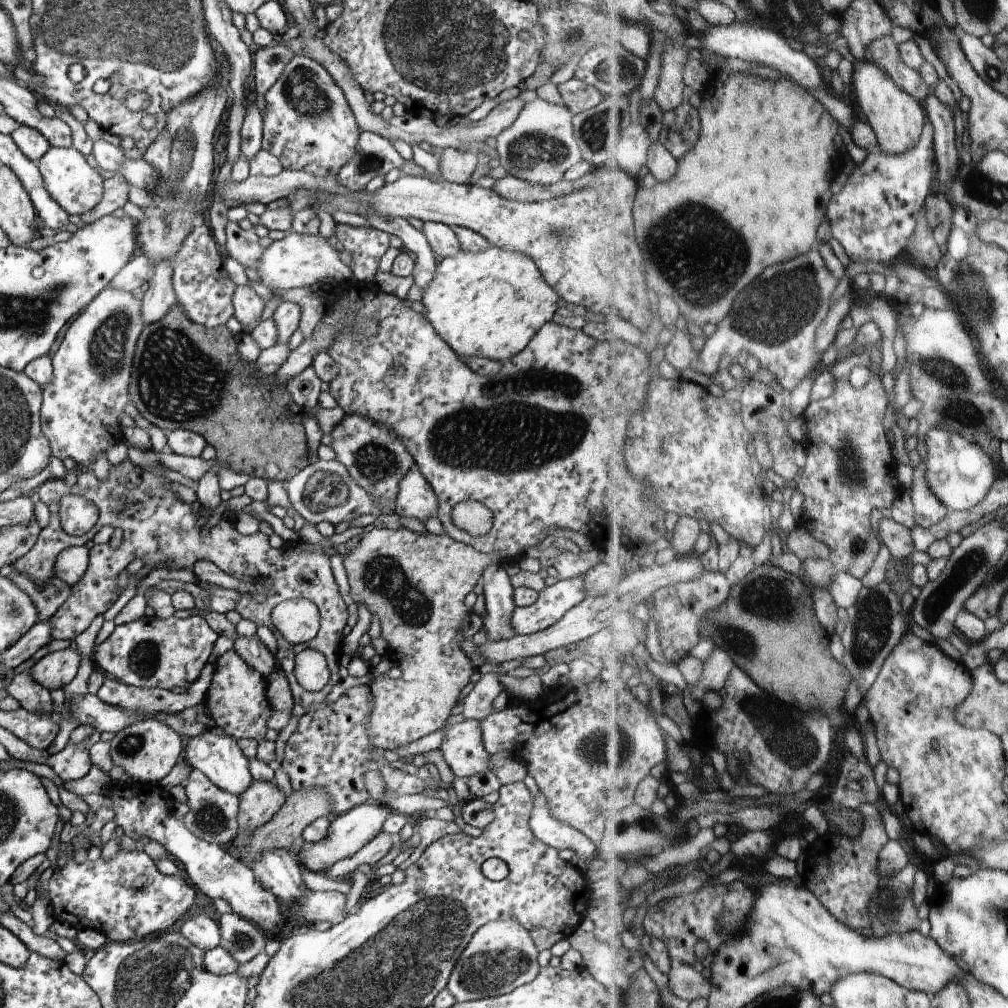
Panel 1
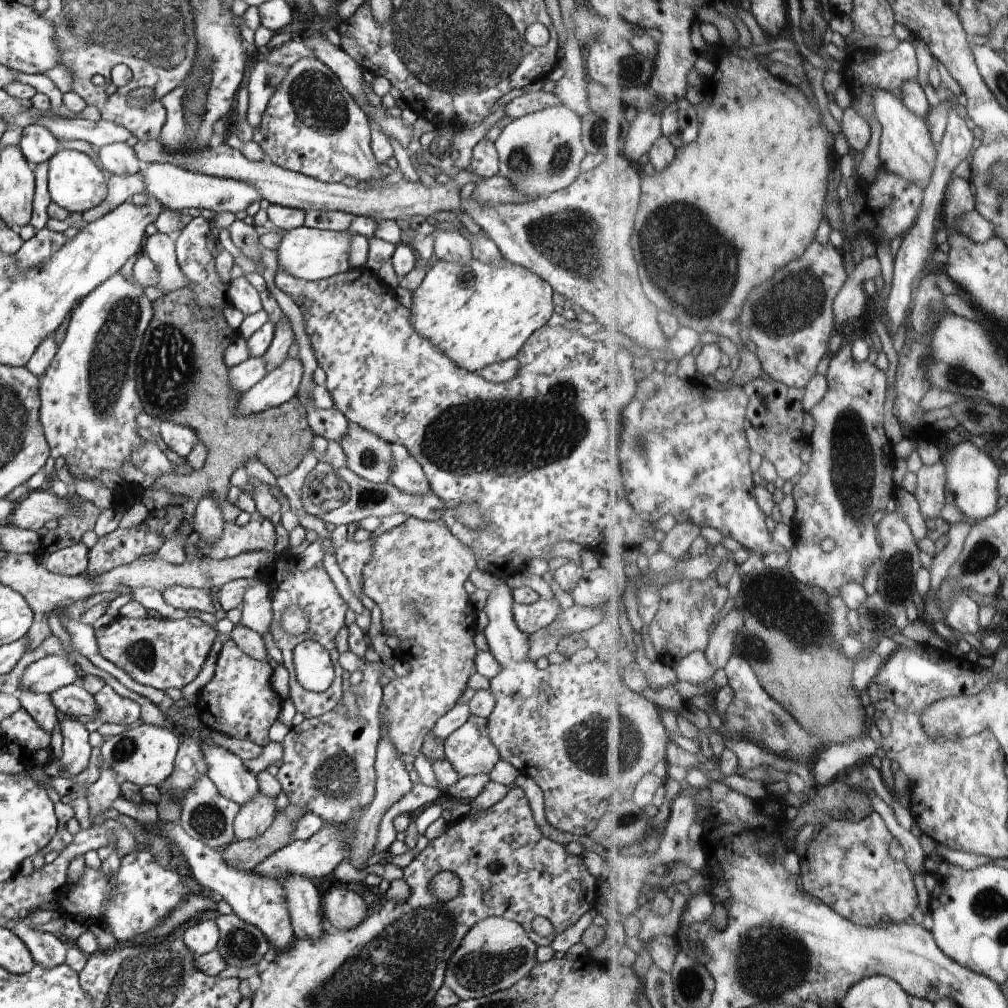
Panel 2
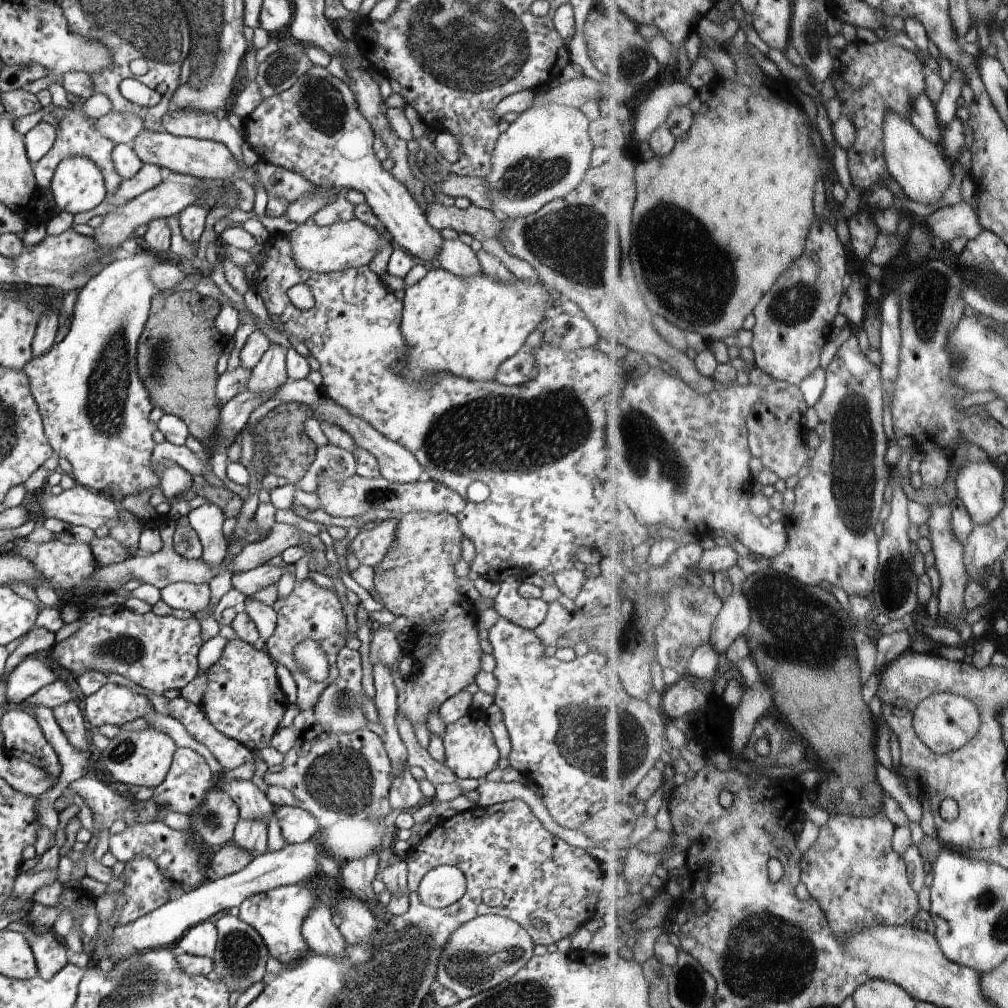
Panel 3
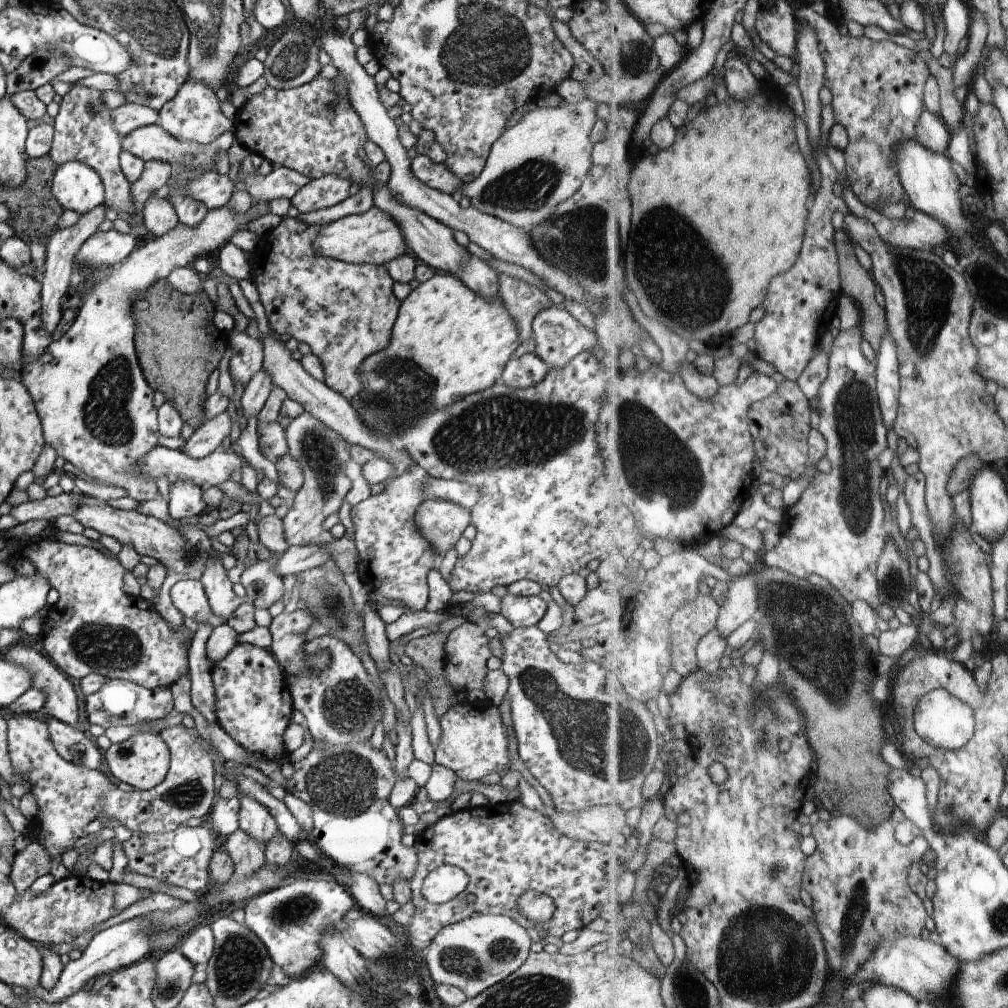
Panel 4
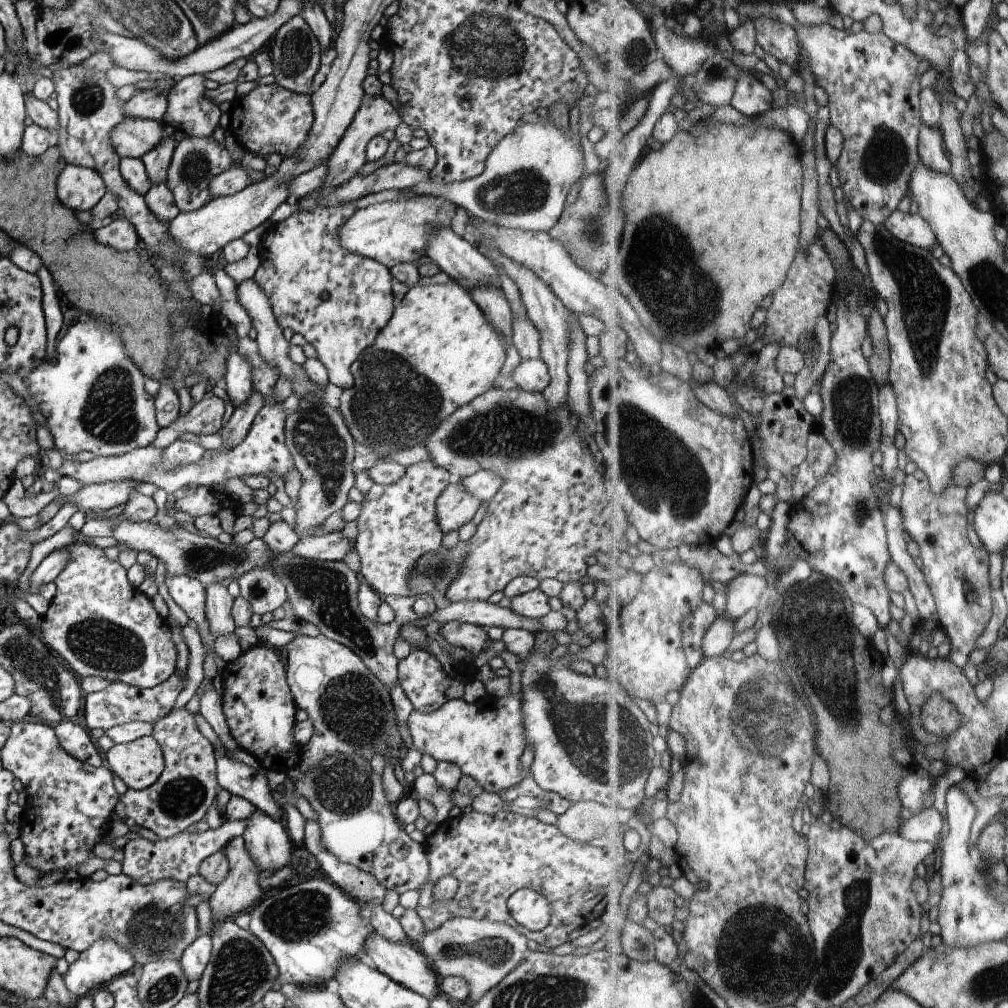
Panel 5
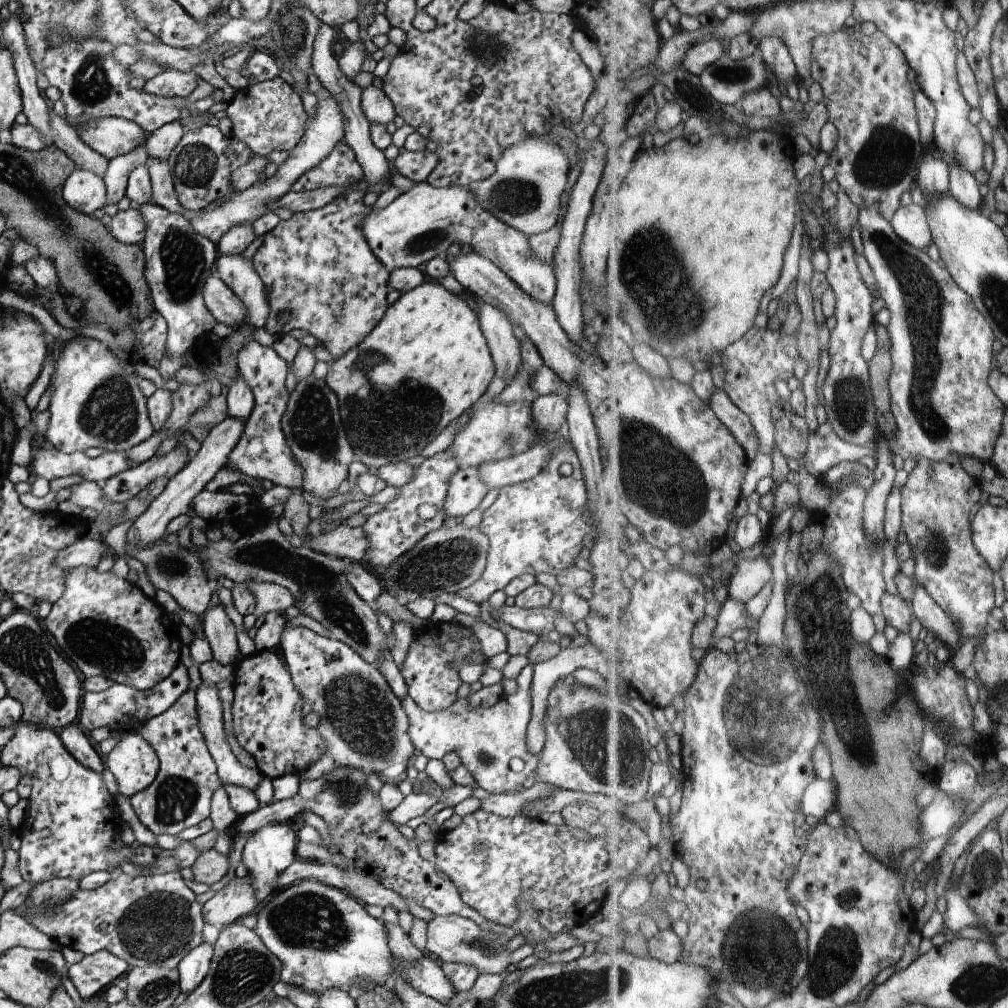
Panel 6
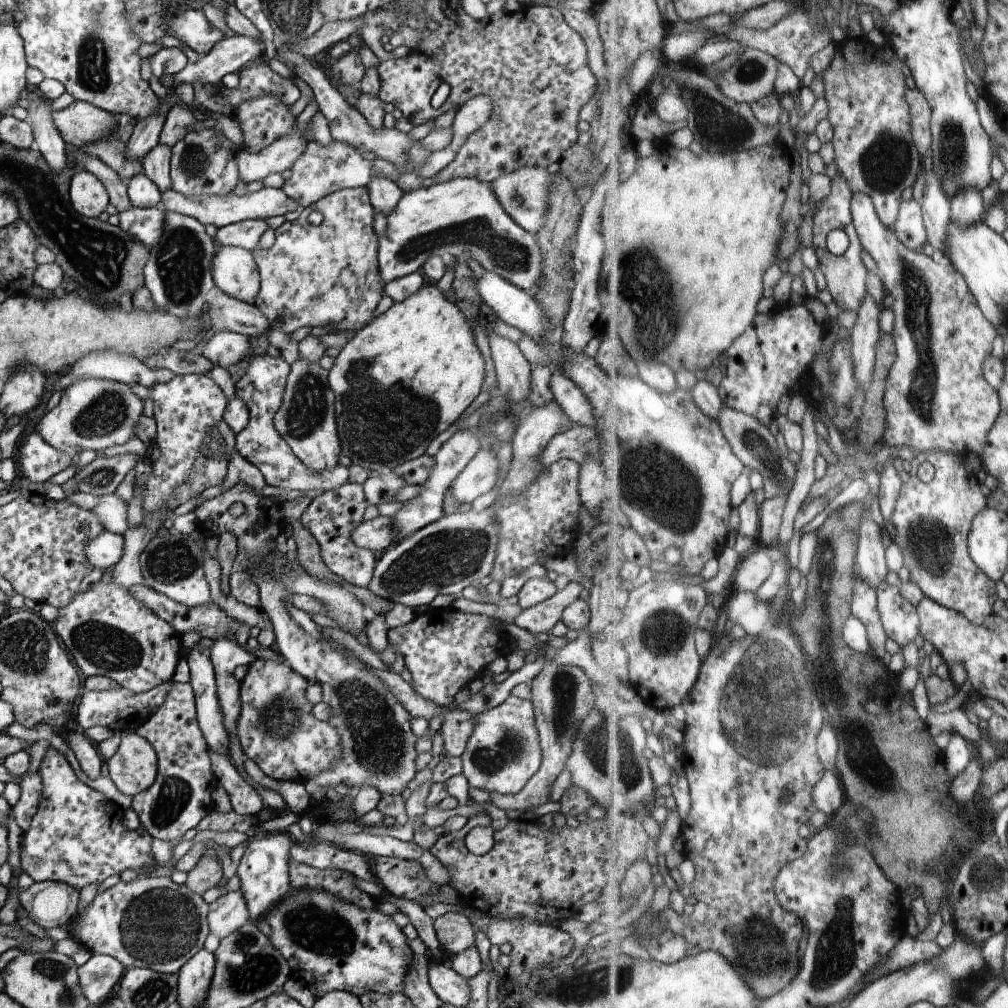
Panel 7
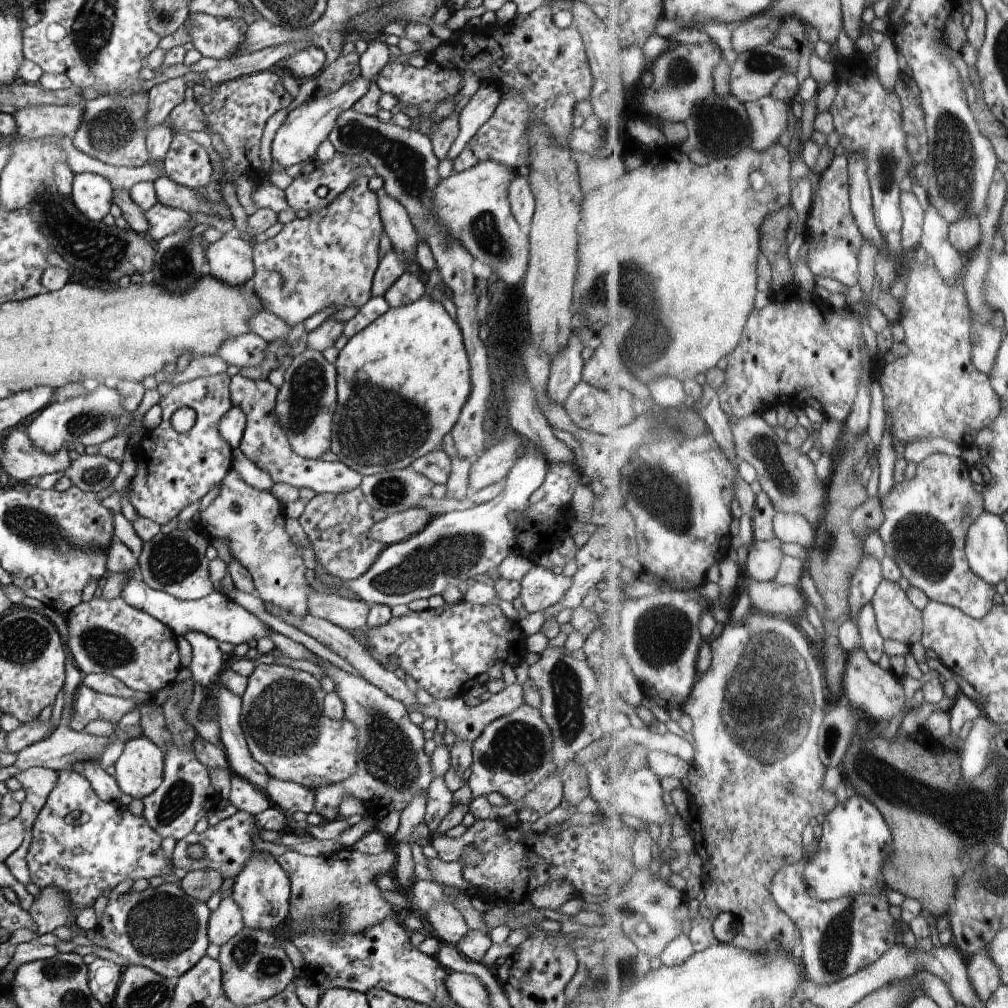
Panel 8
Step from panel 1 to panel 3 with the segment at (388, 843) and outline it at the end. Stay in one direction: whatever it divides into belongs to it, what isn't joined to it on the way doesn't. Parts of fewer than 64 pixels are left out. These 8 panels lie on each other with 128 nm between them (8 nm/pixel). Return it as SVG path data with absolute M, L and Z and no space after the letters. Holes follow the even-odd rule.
M404 763L403 769L395 776L389 788L391 810L394 808L400 808L401 810L404 810L404 808L414 808L424 798L418 781L413 777L410 769L411 766L408 763Z

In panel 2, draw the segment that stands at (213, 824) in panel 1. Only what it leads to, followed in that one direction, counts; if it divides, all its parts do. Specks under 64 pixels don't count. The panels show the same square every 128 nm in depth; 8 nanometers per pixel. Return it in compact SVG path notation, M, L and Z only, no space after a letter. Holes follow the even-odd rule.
M203 776L196 780L179 802L182 806L180 825L187 835L217 850L222 850L235 841L233 822L239 806L234 801L224 798L210 777Z

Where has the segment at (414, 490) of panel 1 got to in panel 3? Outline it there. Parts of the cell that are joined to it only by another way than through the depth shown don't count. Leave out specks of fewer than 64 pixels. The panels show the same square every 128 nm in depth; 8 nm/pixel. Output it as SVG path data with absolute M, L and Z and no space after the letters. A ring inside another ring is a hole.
M328 396L321 403L313 404L310 408L313 410L313 417L318 421L326 421L330 424L338 425L355 440L355 444L358 447L371 452L377 458L382 477L393 483L406 484L418 481L418 477L423 471L423 466L418 462L414 454L400 443L386 438L381 432L374 429L368 421L364 421L362 417L354 416Z

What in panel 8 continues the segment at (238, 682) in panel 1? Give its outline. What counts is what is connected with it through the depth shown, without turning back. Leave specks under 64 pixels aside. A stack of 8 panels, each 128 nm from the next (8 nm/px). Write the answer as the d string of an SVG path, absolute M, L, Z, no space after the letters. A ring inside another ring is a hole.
M255 662L255 667L248 677L248 683L244 694L241 696L242 702L242 728L244 733L244 738L246 739L246 744L251 750L251 755L260 764L264 765L264 768L268 771L268 774L274 778L281 781L288 781L291 783L298 783L299 785L305 786L307 789L317 791L322 787L327 787L334 785L336 783L345 781L349 779L352 775L355 775L358 770L358 735L357 730L352 721L346 720L334 720L333 718L328 718L323 713L323 700L327 693L320 687L319 678L306 672L297 671L291 667L286 667L282 665L268 665L267 663Z

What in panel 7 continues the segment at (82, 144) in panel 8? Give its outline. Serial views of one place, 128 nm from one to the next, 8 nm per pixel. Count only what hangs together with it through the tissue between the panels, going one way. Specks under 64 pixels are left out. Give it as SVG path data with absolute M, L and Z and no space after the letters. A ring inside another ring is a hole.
M128 113L110 114L112 133L106 133L101 139L85 144L81 150L89 157L100 159L115 170L121 179L127 181L143 170L140 161L127 159L126 150L127 142L138 120Z

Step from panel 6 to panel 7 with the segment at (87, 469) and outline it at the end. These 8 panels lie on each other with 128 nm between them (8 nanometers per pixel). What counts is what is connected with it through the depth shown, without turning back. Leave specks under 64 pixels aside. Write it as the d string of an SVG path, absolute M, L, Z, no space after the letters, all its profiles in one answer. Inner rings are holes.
M38 433L25 436L15 450L17 475L23 484L45 483L73 464L66 452L52 448Z

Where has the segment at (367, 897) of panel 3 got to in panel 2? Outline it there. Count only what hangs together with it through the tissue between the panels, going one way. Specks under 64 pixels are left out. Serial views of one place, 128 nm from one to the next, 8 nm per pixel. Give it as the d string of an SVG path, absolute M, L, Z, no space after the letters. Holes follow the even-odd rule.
M384 733L378 741L377 759L375 760L375 797L374 800L361 810L359 817L354 821L355 831L350 834L347 856L349 861L357 868L362 869L368 859L375 854L375 844L379 835L379 824L382 815L394 804L400 797L403 797L414 785L408 775L408 770L404 767L401 754L394 749L394 743L391 741L388 733Z

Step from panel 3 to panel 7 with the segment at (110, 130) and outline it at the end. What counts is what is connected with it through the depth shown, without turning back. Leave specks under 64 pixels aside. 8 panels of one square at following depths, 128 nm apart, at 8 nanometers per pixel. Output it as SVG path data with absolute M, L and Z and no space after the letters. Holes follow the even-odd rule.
M235 34L217 42L212 50L205 57L200 56L196 63L186 65L179 73L174 75L174 84L172 88L179 84L186 83L194 86L198 81L203 84L218 84L221 83L222 77L228 73L234 73L236 70L241 70L249 64L251 60L260 58L264 53L270 50L270 46L264 40L255 39L248 35Z

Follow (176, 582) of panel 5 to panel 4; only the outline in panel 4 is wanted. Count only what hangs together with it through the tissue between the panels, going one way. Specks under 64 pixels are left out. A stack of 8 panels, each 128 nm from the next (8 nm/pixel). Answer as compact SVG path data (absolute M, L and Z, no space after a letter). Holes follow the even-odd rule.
M186 579L174 583L170 589L170 598L184 617L204 623L204 626L215 628L227 622L211 611L201 581Z

